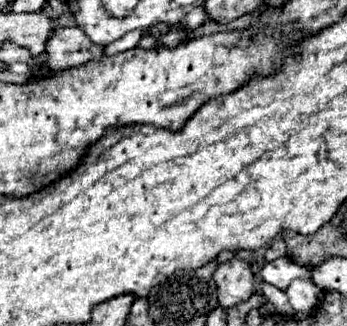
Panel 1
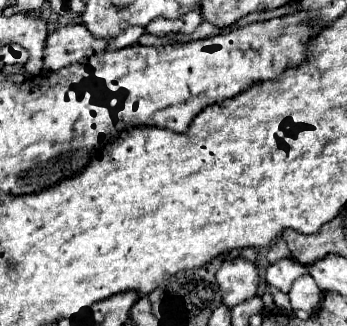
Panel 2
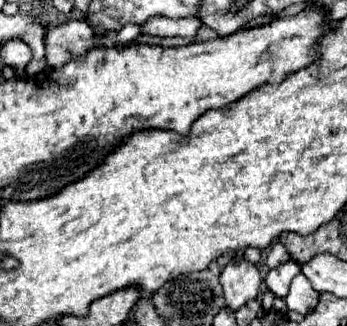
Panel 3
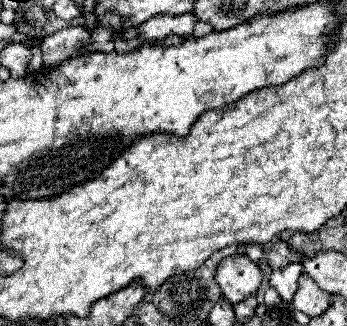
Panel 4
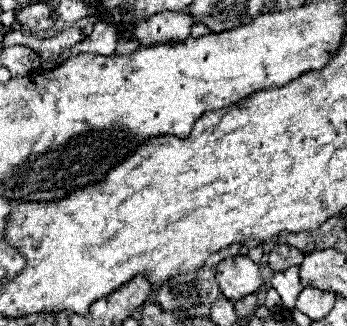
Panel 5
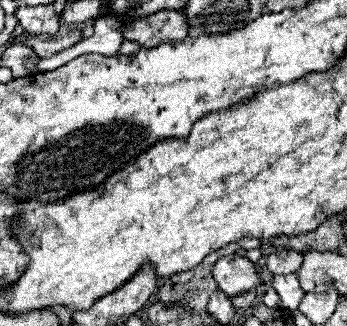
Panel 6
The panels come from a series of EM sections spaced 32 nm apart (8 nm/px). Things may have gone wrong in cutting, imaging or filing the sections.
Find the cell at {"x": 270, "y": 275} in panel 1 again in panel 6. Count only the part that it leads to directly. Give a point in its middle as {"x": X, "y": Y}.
{"x": 290, "y": 292}

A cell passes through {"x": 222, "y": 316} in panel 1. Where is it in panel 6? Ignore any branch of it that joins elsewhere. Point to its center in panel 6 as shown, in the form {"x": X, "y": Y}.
{"x": 222, "y": 309}

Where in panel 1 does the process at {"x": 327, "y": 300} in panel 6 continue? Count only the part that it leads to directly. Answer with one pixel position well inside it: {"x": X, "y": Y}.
{"x": 303, "y": 295}

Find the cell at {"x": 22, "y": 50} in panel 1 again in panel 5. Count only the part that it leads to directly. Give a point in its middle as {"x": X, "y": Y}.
{"x": 19, "y": 60}

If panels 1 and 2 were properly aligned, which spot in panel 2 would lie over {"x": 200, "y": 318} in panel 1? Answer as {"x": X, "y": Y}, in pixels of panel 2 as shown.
{"x": 204, "y": 318}

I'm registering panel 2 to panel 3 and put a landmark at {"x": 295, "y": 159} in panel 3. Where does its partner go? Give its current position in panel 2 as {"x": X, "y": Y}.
{"x": 298, "y": 160}

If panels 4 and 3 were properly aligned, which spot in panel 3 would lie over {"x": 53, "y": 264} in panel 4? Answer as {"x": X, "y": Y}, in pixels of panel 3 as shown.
{"x": 52, "y": 263}

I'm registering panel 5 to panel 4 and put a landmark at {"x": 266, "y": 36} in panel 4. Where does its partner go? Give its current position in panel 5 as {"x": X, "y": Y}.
{"x": 266, "y": 36}

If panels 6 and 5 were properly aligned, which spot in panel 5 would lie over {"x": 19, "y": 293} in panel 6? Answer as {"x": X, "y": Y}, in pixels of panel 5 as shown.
{"x": 19, "y": 294}

